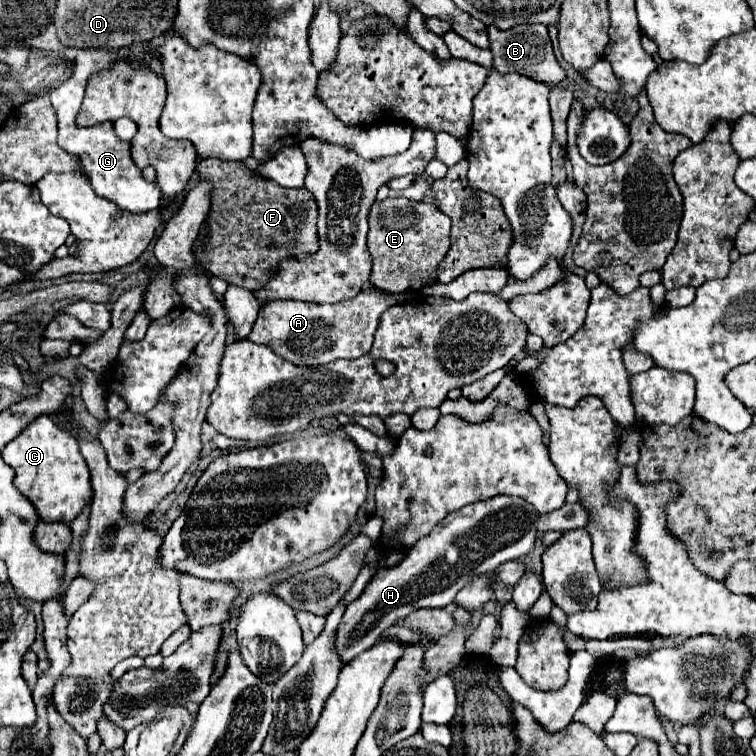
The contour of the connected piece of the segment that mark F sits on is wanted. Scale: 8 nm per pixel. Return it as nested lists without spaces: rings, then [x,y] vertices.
[[[206,158],[200,160],[196,172],[202,180],[214,184],[214,200],[208,214],[212,232],[202,260],[206,260],[206,270],[216,278],[246,290],[258,290],[272,276],[280,260],[318,250],[318,206],[304,188],[282,188],[272,180],[254,176],[254,170],[246,168],[240,160]]]

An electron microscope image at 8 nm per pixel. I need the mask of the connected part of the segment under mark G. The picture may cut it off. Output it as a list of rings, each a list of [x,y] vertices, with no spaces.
[[[78,52],[76,54],[76,64],[74,64],[74,74],[72,78],[68,78],[62,86],[58,86],[56,90],[50,92],[50,102],[52,108],[56,112],[58,118],[58,146],[62,150],[66,150],[68,154],[78,156],[80,160],[80,168],[86,174],[86,178],[90,180],[92,190],[110,200],[112,204],[116,204],[118,208],[132,212],[132,214],[142,214],[142,212],[150,212],[160,208],[160,188],[156,184],[150,184],[142,178],[142,170],[134,166],[134,162],[130,160],[130,142],[118,140],[114,134],[114,126],[110,122],[102,122],[90,128],[78,128],[74,124],[78,108],[82,104],[82,96],[84,96],[84,88],[88,78],[94,72],[100,72],[104,68],[108,68],[110,64],[114,64],[116,60],[120,60],[120,54],[114,52]]]

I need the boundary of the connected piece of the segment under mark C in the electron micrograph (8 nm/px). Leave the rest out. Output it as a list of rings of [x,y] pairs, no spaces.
[[[40,416],[30,424],[30,428],[26,428],[26,432],[20,432],[20,436],[6,444],[2,458],[16,472],[14,486],[34,504],[40,520],[44,522],[70,524],[94,496],[90,472],[78,452],[78,442],[74,436],[58,432],[50,416]]]

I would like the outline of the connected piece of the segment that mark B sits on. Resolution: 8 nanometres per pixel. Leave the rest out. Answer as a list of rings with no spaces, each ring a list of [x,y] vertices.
[[[544,24],[514,26],[510,30],[498,30],[494,26],[488,26],[488,40],[490,40],[490,52],[494,56],[494,68],[502,74],[518,72],[522,76],[528,76],[552,86],[560,84],[566,78],[566,70],[554,58],[552,44],[548,38],[548,28]]]

